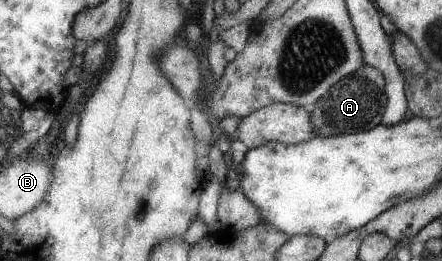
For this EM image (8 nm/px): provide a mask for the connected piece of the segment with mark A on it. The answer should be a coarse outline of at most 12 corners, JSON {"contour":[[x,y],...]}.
{"contour":[[364,65],[311,111],[315,136],[381,124],[384,74]]}

